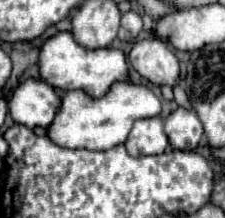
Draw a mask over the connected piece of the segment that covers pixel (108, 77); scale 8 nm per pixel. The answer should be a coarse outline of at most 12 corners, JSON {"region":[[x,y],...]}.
{"region":[[70,31],[42,43],[40,77],[92,99],[130,81],[122,49],[84,49]]}

